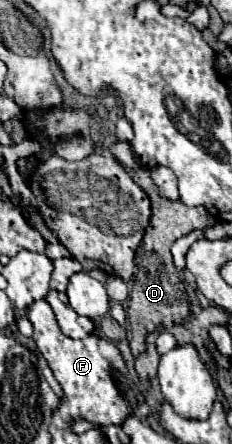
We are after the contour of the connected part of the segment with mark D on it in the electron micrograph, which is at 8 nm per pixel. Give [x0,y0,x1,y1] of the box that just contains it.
[128,167,216,357]

